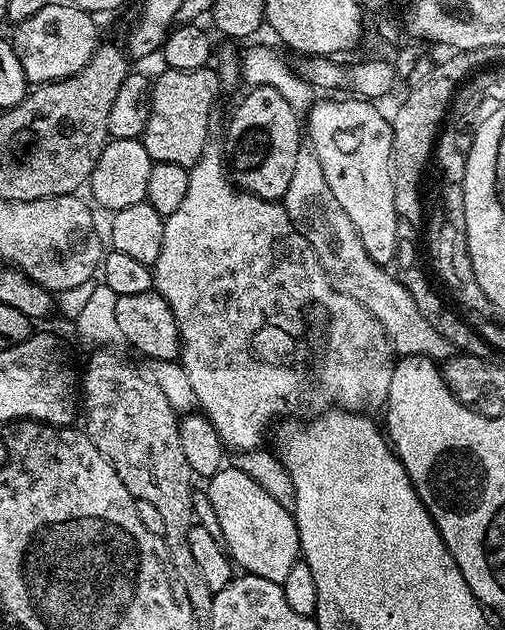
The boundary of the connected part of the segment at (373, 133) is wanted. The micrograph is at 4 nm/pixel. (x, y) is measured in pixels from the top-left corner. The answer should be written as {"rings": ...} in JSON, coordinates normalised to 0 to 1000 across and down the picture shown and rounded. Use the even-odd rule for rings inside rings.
{"rings":[[[651,152],[646,162],[622,160],[608,176],[608,225],[624,241],[632,260],[640,260],[640,279],[663,317],[687,337],[695,356],[703,356],[703,368],[711,368],[711,381],[719,381],[719,394],[727,394],[727,406],[743,413],[743,419],[768,424],[784,411],[782,368],[790,341],[782,330],[782,292],[778,290],[778,202],[772,189],[745,175],[737,160],[713,152]]]}

